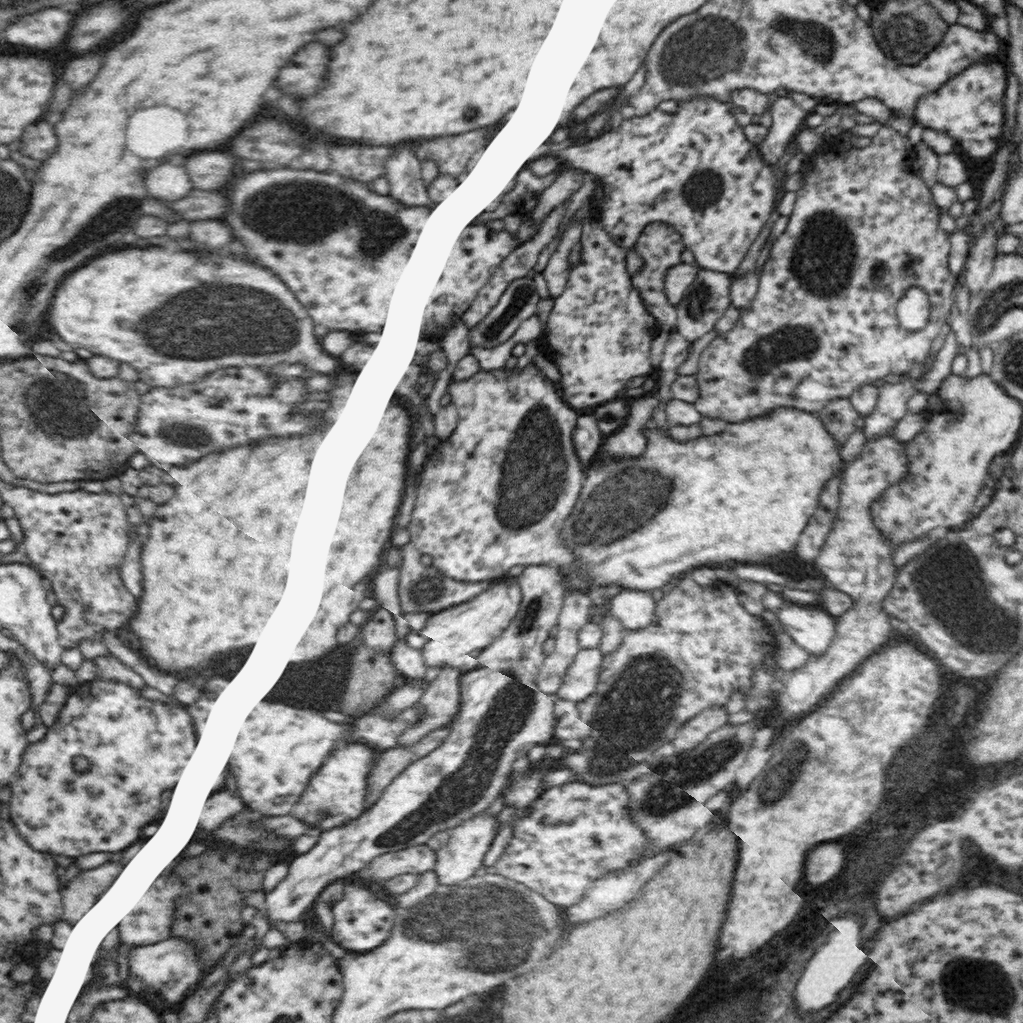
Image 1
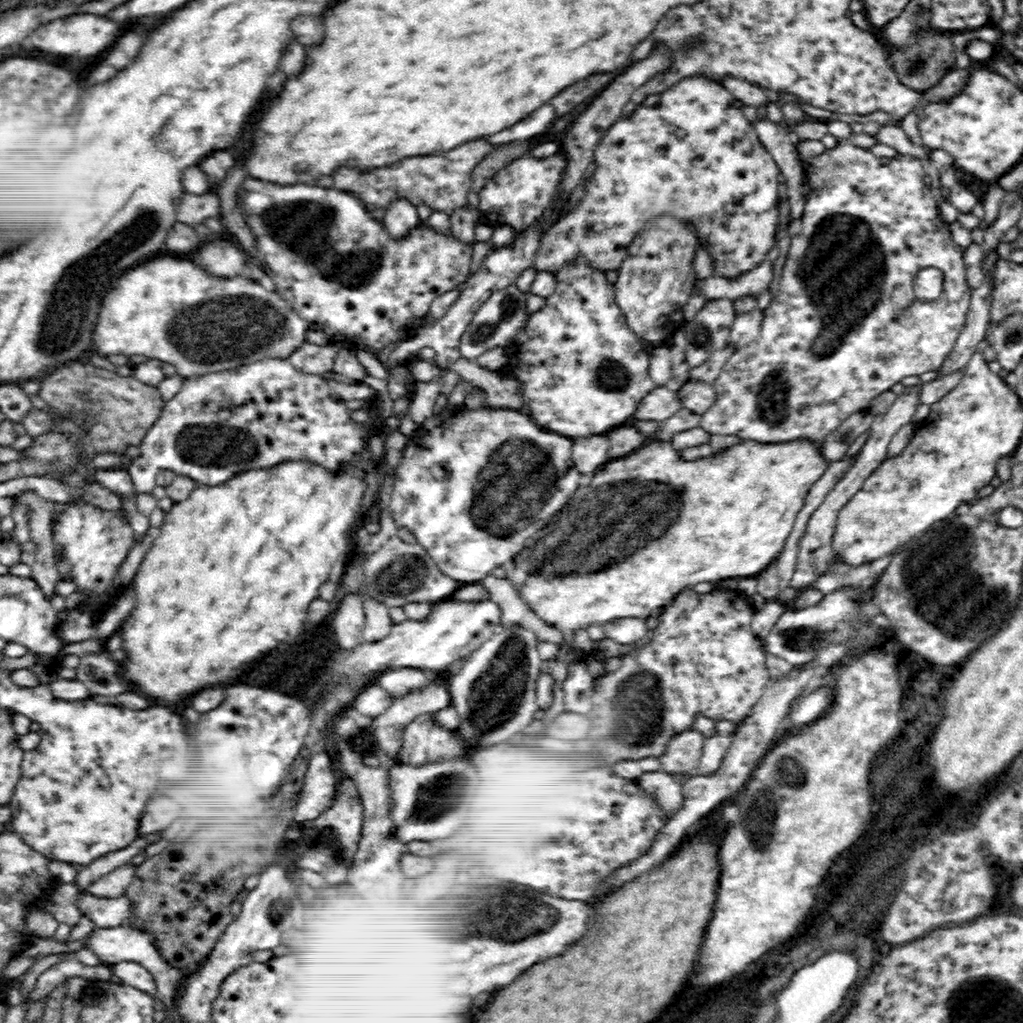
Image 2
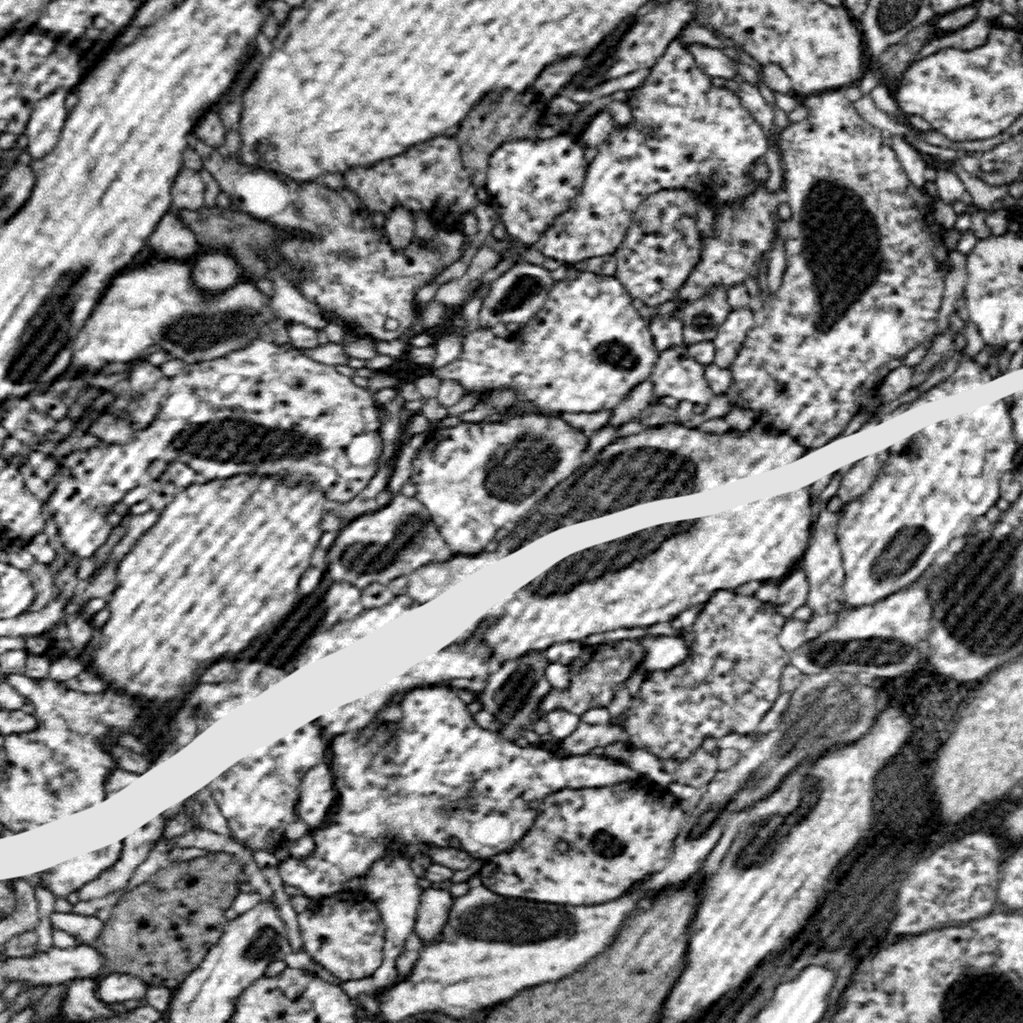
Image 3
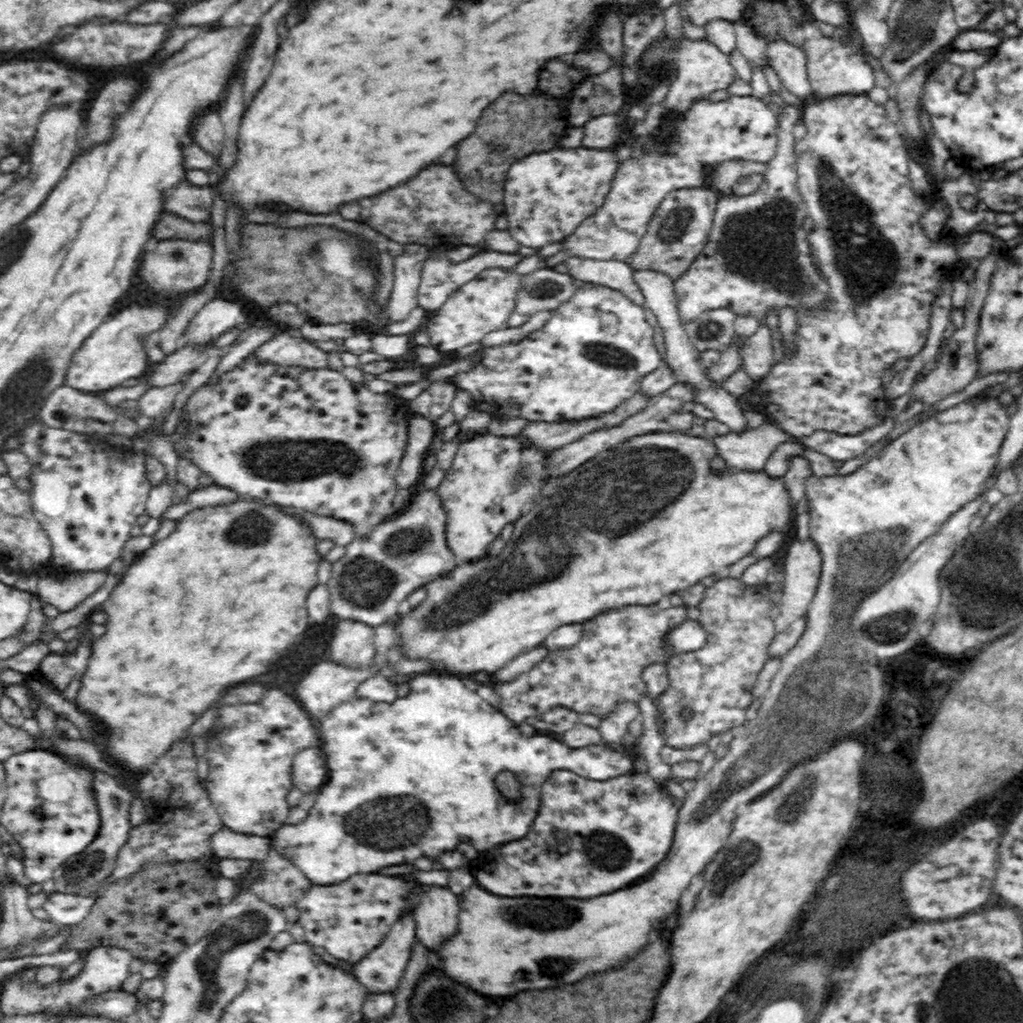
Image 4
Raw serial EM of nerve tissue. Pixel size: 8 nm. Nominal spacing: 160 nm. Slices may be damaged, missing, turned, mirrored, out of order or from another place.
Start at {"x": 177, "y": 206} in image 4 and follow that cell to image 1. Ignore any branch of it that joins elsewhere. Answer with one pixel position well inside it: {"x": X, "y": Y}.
{"x": 203, "y": 205}

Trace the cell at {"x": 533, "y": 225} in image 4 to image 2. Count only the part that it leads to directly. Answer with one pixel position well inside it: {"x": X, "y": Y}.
{"x": 519, "y": 194}

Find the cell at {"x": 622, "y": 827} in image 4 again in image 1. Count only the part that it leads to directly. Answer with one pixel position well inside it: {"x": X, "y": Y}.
{"x": 579, "y": 831}

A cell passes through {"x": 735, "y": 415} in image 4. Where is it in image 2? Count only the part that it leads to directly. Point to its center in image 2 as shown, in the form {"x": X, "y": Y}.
{"x": 660, "y": 404}

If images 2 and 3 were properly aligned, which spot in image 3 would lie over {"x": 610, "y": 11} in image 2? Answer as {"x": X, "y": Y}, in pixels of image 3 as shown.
{"x": 595, "y": 3}

